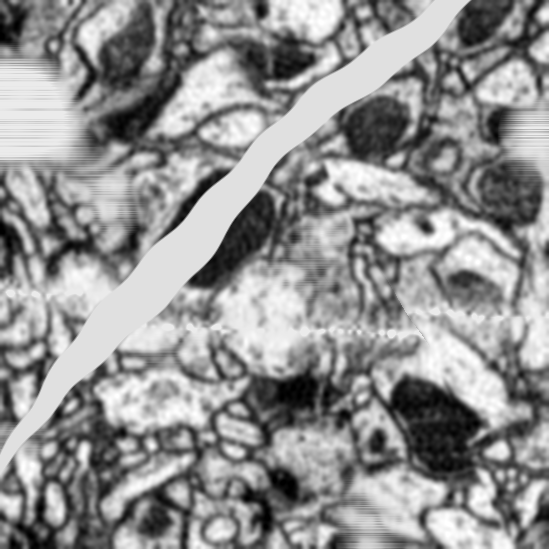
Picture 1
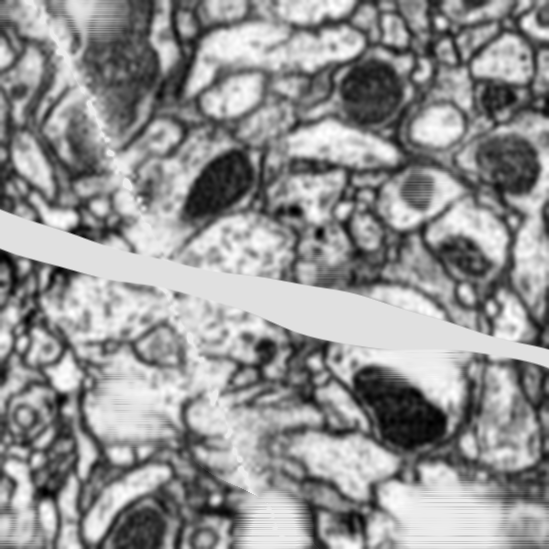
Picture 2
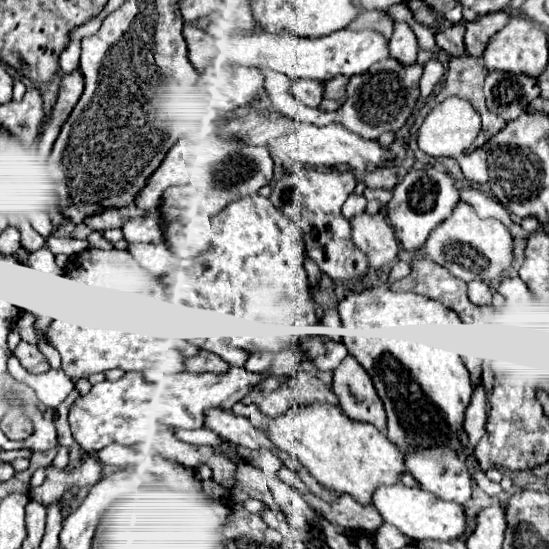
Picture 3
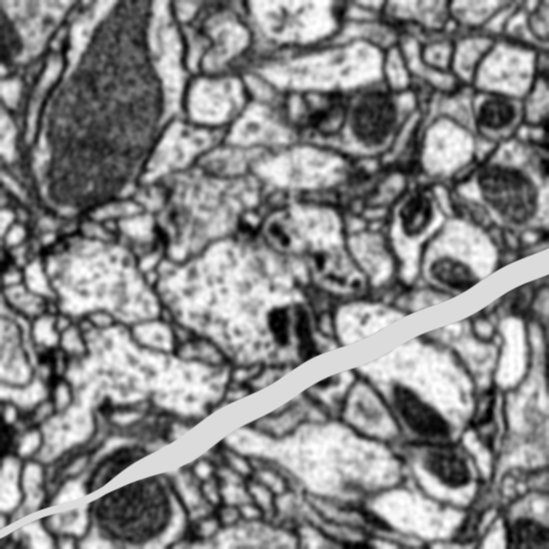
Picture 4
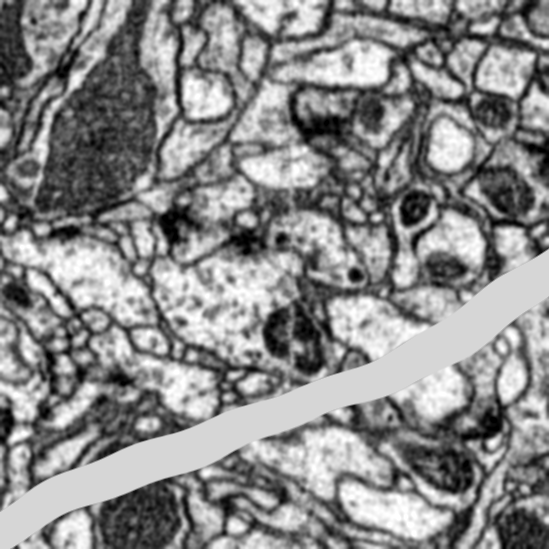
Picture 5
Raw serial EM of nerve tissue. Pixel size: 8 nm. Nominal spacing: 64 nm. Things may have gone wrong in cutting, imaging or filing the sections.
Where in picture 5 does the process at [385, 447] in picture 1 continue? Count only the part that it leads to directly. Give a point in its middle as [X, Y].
[376, 412]

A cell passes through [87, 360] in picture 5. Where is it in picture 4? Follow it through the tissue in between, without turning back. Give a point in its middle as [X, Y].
[72, 342]

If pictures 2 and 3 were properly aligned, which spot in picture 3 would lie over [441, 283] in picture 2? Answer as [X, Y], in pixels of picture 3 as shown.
[450, 286]

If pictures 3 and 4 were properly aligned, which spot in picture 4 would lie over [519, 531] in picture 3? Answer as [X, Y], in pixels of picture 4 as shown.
[532, 536]

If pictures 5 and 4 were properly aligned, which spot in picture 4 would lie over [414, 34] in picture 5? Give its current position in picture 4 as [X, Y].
[415, 34]

